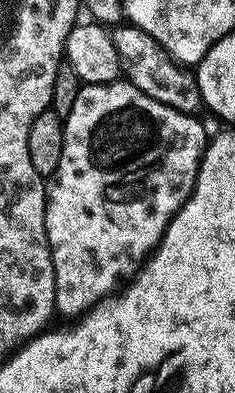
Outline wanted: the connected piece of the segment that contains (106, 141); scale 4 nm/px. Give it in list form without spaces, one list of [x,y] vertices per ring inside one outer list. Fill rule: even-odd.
[[[125,81],[87,83],[80,87],[79,92],[76,93],[76,101],[73,102],[71,112],[65,117],[62,125],[64,153],[60,153],[60,165],[56,165],[54,174],[49,176],[46,189],[46,232],[52,253],[54,280],[56,281],[54,305],[59,316],[77,317],[89,311],[95,303],[99,303],[101,299],[105,299],[107,295],[111,294],[123,280],[133,276],[150,252],[157,247],[158,242],[162,240],[162,235],[166,231],[167,225],[170,224],[170,218],[185,205],[186,198],[194,191],[194,182],[202,164],[202,152],[206,150],[208,134],[206,135],[205,129],[202,128],[201,121],[194,118],[198,117],[185,111],[172,109],[168,105],[148,97],[148,93],[136,89]]]

